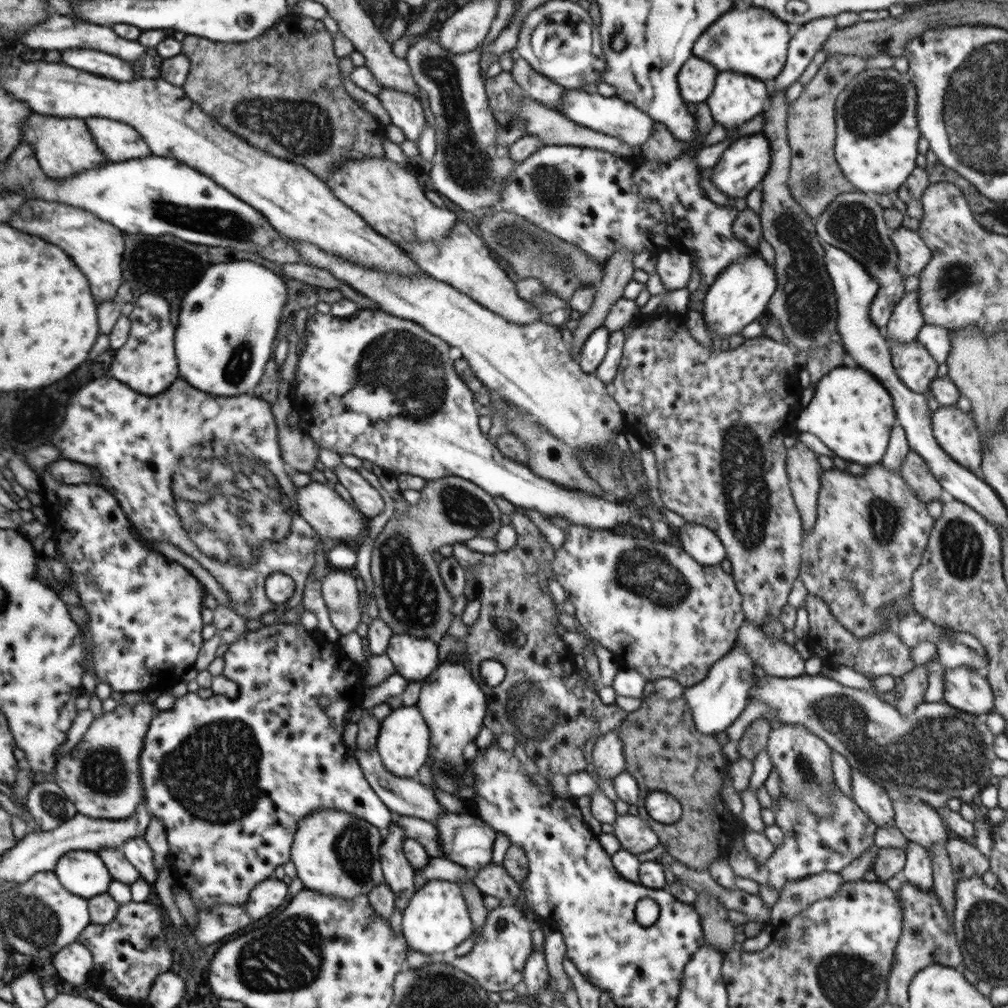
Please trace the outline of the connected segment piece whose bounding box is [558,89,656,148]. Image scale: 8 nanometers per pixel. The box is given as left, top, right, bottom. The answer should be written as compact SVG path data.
M567 89L559 107L558 112L571 122L596 132L615 136L633 147L641 148L646 141L649 141L655 131L656 122L650 116L618 97L610 98L602 96L600 93L590 94L581 89Z

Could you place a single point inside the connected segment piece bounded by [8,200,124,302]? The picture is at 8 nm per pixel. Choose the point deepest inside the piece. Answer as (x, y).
(90, 240)

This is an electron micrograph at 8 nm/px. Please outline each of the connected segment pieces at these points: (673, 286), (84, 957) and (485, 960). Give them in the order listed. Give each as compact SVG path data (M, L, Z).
M681 250L662 251L656 262L656 273L666 290L680 290L687 286L693 262L686 252Z
M73 943L52 957L54 968L62 981L72 985L88 984L93 972L93 957L86 946Z
M502 903L489 911L482 930L475 936L475 946L466 956L457 957L448 966L466 972L487 992L502 992L514 989L523 982L526 960L533 950L532 928L524 912L516 905Z

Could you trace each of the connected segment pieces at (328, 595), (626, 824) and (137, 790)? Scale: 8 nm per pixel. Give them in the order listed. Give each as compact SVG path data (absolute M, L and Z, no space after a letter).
M330 567L322 579L321 594L326 610L341 636L354 632L362 620L359 591L354 577L341 569Z
M617 815L614 833L621 842L621 848L638 855L660 845L659 836L639 815Z
M153 703L119 706L95 718L82 740L61 760L56 760L55 783L62 788L78 813L111 821L130 818L144 800L141 777L141 752L148 737L150 721L155 717Z

